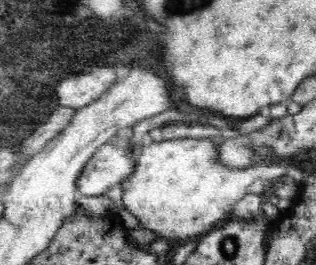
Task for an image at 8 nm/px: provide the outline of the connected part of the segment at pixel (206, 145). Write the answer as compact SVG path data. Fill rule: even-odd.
M179 138L165 141L152 141L142 147L142 152L134 164L134 172L120 182L118 193L122 194L122 208L127 208L139 218L141 228L153 230L158 238L166 238L177 242L177 246L184 244L190 236L206 233L219 222L227 219L234 204L242 200L247 193L261 194L268 182L281 179L285 171L282 165L274 161L256 161L251 167L232 169L218 161L218 149L212 139Z

